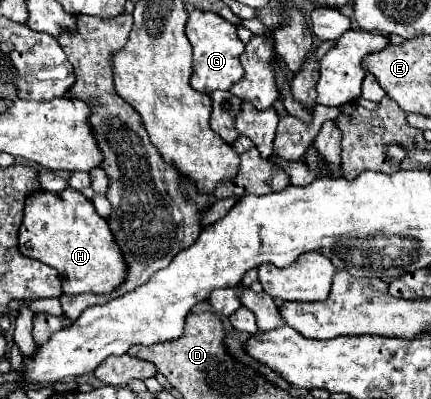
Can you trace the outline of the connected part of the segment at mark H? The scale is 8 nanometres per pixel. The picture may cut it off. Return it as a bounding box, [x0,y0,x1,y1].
[19,187,127,293]

